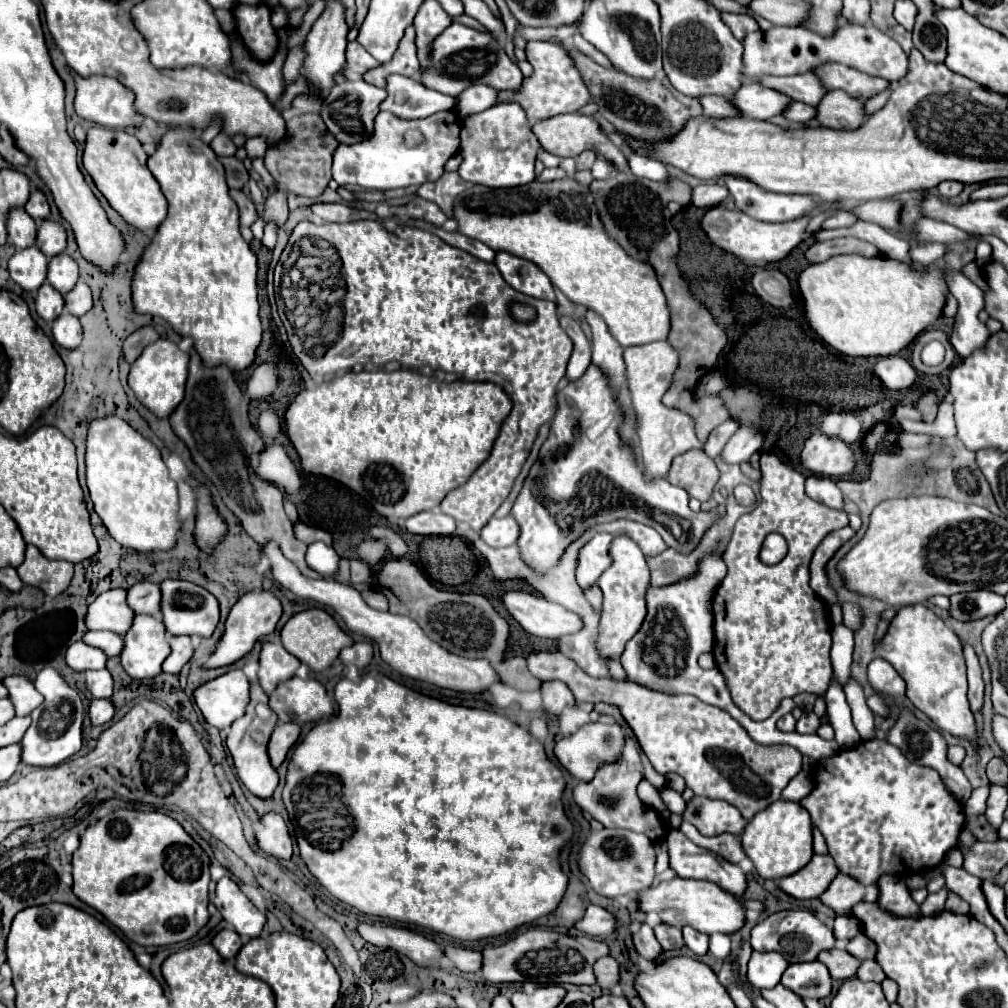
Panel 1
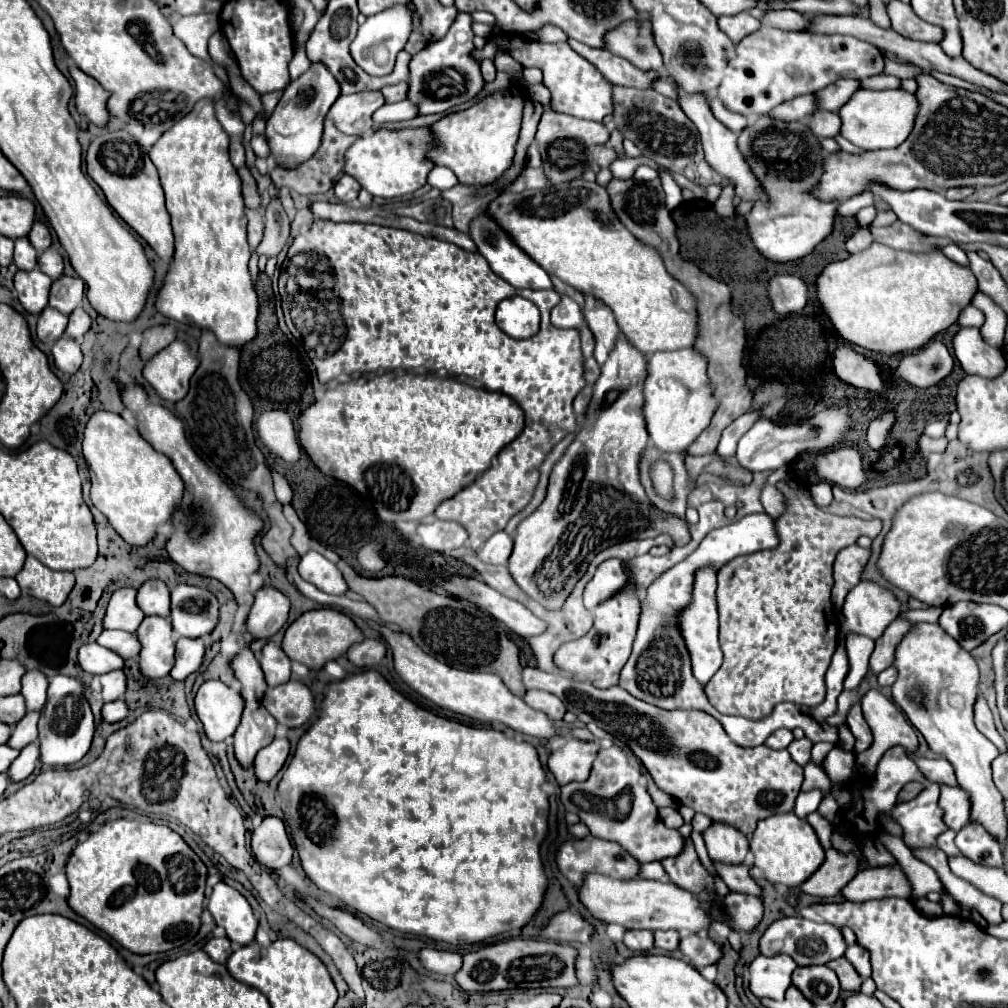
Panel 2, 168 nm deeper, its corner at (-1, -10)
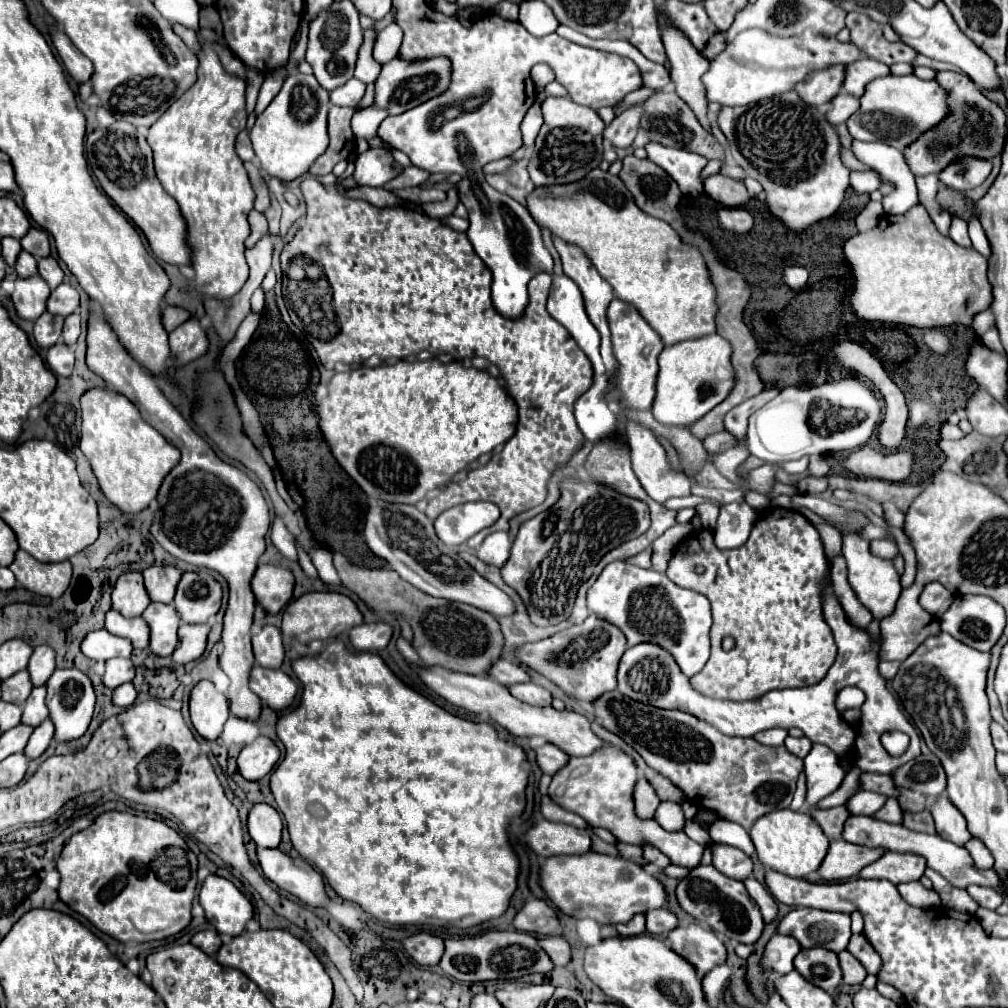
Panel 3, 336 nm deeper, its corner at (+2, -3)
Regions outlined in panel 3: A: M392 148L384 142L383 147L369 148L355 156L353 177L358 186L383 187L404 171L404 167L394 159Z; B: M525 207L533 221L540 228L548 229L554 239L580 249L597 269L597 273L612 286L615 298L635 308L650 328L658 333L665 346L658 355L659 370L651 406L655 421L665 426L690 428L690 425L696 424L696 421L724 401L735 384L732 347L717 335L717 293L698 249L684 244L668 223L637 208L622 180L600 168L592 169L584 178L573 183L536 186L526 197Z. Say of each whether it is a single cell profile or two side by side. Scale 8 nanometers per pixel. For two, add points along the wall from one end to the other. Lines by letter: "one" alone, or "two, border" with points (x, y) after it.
A: one
B: two, border (716, 333), (713, 332), (697, 338), (681, 340), (665, 346)

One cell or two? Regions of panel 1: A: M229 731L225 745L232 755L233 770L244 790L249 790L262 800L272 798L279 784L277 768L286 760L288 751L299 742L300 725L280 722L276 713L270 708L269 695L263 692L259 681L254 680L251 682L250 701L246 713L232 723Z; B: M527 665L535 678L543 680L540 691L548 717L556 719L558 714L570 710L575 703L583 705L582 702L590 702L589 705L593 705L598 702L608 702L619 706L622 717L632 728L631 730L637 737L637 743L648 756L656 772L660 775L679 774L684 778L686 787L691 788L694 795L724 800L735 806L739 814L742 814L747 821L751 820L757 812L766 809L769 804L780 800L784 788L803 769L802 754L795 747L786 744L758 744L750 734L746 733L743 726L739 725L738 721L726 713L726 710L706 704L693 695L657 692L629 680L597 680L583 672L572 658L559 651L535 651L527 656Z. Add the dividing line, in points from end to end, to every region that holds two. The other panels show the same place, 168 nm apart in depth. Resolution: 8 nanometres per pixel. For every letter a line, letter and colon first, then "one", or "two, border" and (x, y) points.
A: two, border (278, 720), (271, 731), (266, 747), (269, 761), (276, 769)
B: two, border (543, 681), (549, 679), (560, 680), (569, 689), (577, 702)

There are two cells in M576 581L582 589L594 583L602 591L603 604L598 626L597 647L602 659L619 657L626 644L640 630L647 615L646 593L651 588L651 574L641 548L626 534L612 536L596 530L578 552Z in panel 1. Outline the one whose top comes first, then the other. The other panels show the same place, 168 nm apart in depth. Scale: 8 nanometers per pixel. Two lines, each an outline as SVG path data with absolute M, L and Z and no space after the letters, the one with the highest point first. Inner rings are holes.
M596 530L592 538L580 548L575 575L577 584L582 589L597 583L602 572L609 568L611 564L609 547L612 540L612 534Z
M626 534L613 537L609 547L611 564L606 568L599 581L603 604L598 626L597 647L602 659L619 657L626 644L640 630L647 615L646 593L651 588L651 574L647 559L641 548Z

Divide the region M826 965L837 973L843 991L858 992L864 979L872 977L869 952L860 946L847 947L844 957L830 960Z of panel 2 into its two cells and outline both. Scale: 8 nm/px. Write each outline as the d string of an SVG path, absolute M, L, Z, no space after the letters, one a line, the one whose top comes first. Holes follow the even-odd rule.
M860 946L847 947L844 955L845 959L851 962L852 967L861 976L861 978L872 977L872 967L870 964L870 955L866 948Z
M845 957L830 960L826 965L837 973L840 988L843 991L846 990L851 993L860 991L864 978L859 976L855 968L852 967L851 962L846 960Z

